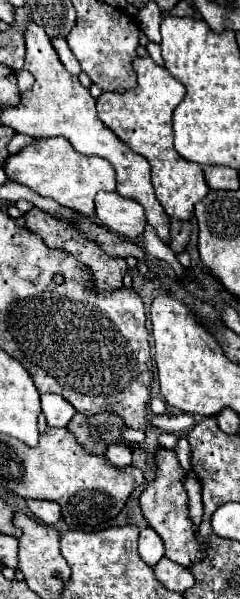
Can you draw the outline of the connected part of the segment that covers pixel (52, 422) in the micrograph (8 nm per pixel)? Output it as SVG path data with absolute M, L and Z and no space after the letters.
M44 394L42 396L42 412L48 420L48 426L68 426L76 410L68 400L58 394Z

